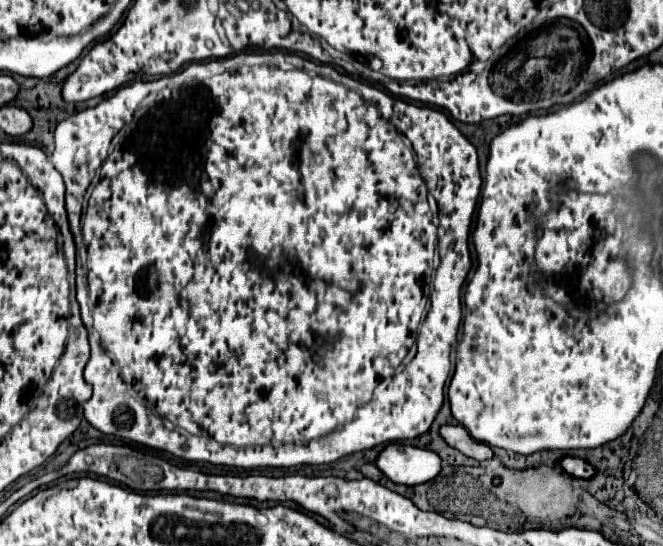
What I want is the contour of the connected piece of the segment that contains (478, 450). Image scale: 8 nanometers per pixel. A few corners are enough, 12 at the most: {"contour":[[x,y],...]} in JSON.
{"contour":[[440,426],[446,444],[462,454],[486,460],[492,450],[470,438],[462,426]]}

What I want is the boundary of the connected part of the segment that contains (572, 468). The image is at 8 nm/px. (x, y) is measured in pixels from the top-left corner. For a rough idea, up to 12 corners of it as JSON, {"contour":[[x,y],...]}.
{"contour":[[580,458],[562,460],[564,468],[574,478],[592,478],[596,468]]}

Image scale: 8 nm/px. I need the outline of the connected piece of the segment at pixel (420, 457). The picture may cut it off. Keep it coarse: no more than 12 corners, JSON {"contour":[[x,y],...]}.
{"contour":[[388,444],[376,464],[404,486],[430,482],[442,470],[436,452]]}

